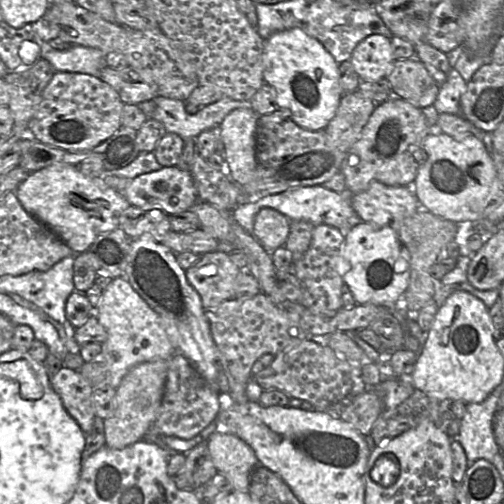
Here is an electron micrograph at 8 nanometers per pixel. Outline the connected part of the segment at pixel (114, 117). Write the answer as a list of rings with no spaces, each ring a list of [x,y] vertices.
[[[55,72],[42,92],[40,103],[28,126],[28,135],[67,151],[90,150],[122,127],[124,106],[118,92],[96,76]]]

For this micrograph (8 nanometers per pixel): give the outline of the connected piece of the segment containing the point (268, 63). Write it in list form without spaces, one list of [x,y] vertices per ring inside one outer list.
[[[300,28],[276,32],[265,40],[264,83],[276,91],[279,110],[304,129],[324,130],[335,116],[342,99],[338,65],[317,39]]]

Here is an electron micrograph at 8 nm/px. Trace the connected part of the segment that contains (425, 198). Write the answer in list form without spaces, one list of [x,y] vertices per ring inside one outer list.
[[[429,133],[424,140],[424,149],[426,160],[413,181],[413,193],[423,209],[453,222],[477,222],[482,219],[484,209],[490,203],[491,187],[494,190],[496,169],[491,154],[480,138],[475,135],[451,137],[445,133]]]

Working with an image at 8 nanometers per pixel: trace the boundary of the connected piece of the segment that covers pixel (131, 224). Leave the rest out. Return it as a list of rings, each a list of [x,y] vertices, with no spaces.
[[[130,205],[119,216],[119,228],[131,239],[150,234],[157,243],[162,243],[171,230],[169,215],[159,209],[143,210]]]

